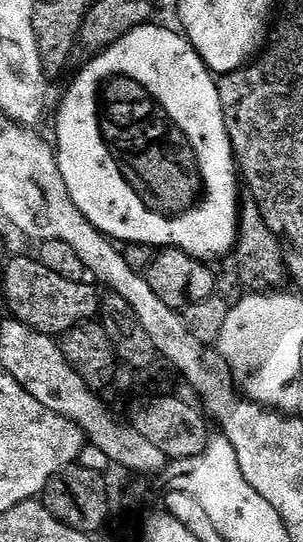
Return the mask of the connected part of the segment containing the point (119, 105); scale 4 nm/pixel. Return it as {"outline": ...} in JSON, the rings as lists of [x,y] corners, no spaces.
{"outline":[[[156,22],[141,24],[141,26],[126,33],[123,39],[113,44],[111,48],[106,48],[99,54],[93,55],[93,60],[77,74],[72,80],[72,85],[68,88],[68,93],[64,96],[64,101],[60,104],[60,113],[56,116],[56,140],[55,147],[58,149],[58,157],[61,168],[61,174],[65,178],[65,184],[69,188],[70,198],[77,204],[78,210],[88,219],[94,227],[106,236],[112,238],[116,242],[125,240],[128,244],[153,244],[156,250],[179,249],[185,253],[197,252],[198,255],[204,256],[209,252],[212,256],[220,256],[223,252],[231,253],[236,247],[237,229],[238,229],[238,191],[236,192],[236,176],[238,180],[238,160],[234,155],[234,136],[230,131],[230,120],[224,117],[224,100],[220,97],[220,88],[216,85],[217,77],[213,75],[207,64],[205,64],[199,52],[187,39],[184,40],[176,32],[171,32],[168,28],[159,28]]]}

